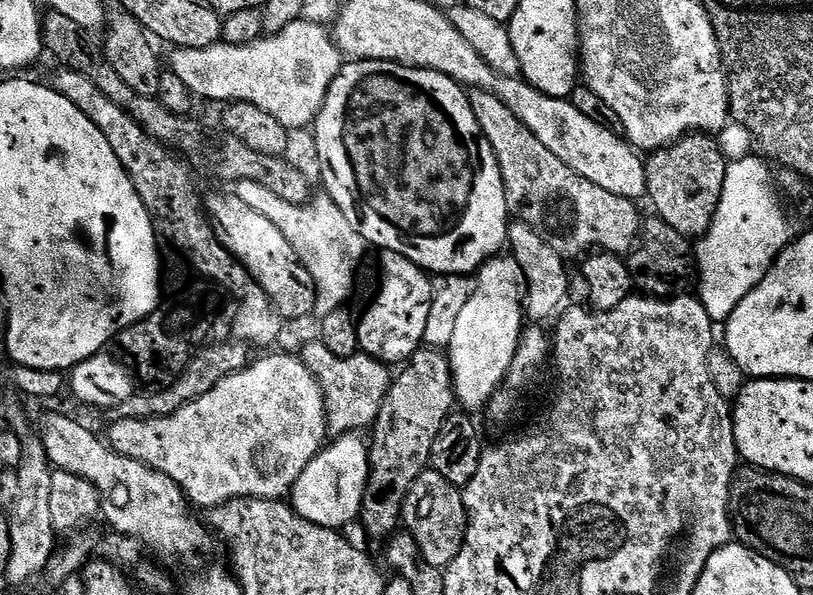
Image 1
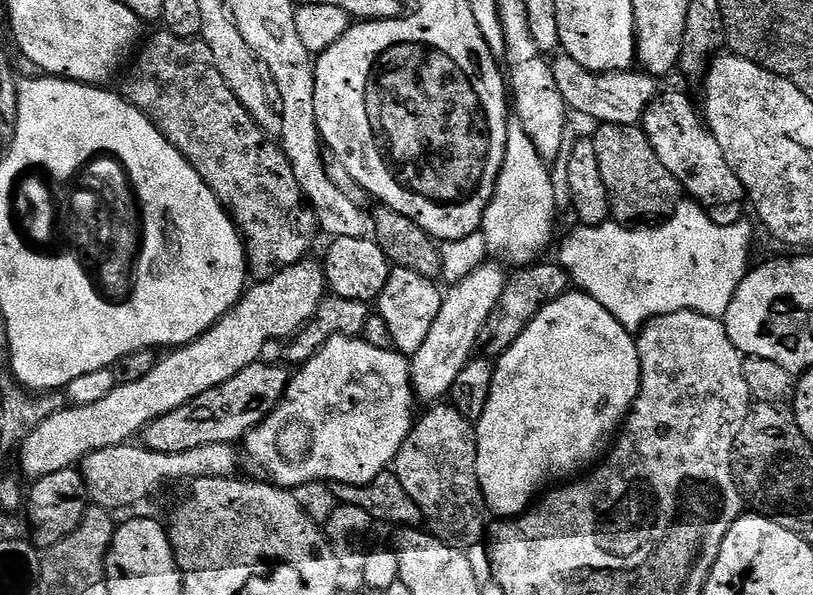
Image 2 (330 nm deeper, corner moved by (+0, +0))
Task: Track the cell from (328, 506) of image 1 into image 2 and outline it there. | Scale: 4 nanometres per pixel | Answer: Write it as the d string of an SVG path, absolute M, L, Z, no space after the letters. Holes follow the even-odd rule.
M481 264L465 280L453 283L449 287L452 289L443 293L438 318L434 318L434 326L430 326L426 342L422 342L422 346L410 360L410 379L419 399L421 396L424 400L435 401L437 398L447 397L458 374L462 374L469 360L473 359L475 352L472 351L480 344L480 331L484 329L486 318L496 309L496 303L504 293L506 275L499 268L501 265L496 264Z

